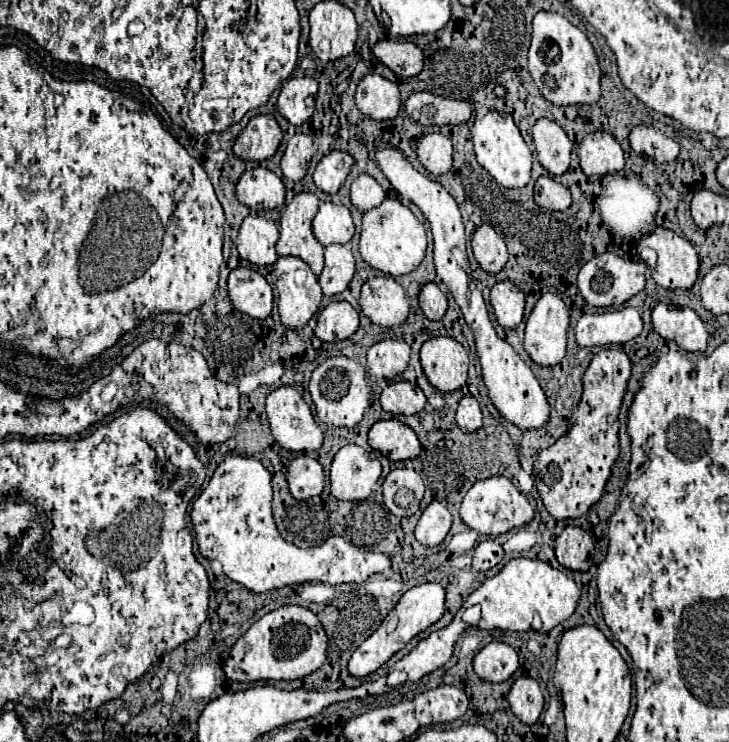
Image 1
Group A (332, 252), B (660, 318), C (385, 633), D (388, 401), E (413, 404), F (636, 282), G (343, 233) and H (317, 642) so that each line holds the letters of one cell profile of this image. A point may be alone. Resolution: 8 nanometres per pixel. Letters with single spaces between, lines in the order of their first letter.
A
B
C
D E
F
G
H

